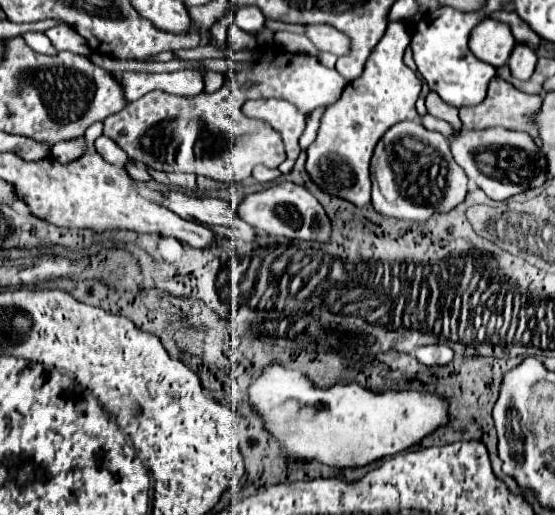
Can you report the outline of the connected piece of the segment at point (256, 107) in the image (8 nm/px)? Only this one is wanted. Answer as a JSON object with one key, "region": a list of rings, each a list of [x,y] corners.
{"region":[[[259,99],[249,101],[249,105],[243,107],[245,117],[259,119],[269,123],[283,139],[285,153],[289,159],[297,159],[299,155],[299,137],[305,131],[307,117],[297,111],[295,105],[281,99]]]}

